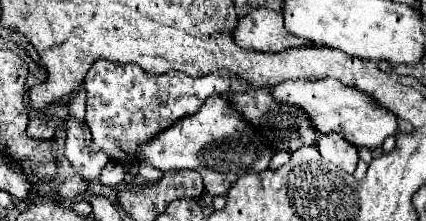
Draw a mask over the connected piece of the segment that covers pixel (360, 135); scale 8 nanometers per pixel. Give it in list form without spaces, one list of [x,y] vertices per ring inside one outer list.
[[[336,79],[284,81],[280,85],[274,85],[270,89],[270,93],[278,103],[288,103],[288,105],[296,105],[296,107],[304,109],[304,113],[308,115],[312,129],[316,133],[320,133],[320,135],[338,133],[356,147],[368,147],[368,149],[382,147],[384,139],[394,135],[398,129],[396,115],[388,113],[384,107],[374,105],[372,99],[368,95],[364,95],[362,91],[356,91],[354,87],[350,89]]]

